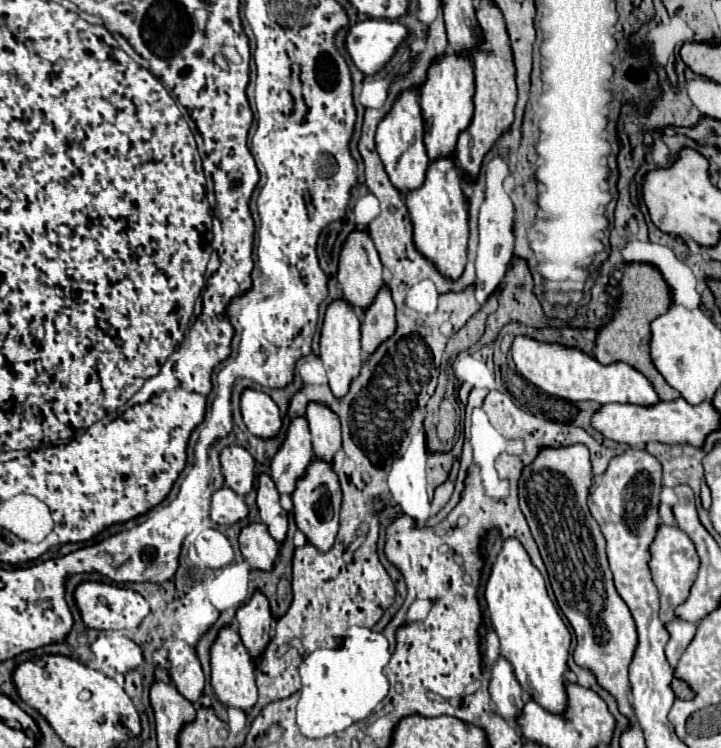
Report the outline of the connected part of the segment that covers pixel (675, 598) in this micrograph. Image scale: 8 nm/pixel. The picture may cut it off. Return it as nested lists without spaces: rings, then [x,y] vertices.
[[[659,526],[657,538],[651,544],[651,574],[653,574],[653,582],[659,588],[661,594],[661,620],[665,622],[673,622],[677,620],[675,616],[675,608],[685,602],[685,598],[689,596],[689,590],[697,578],[697,570],[699,570],[699,556],[695,552],[695,546],[691,542],[691,538],[673,526]]]

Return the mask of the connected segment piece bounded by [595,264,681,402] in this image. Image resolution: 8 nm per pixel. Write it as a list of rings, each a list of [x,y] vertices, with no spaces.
[[[627,264],[623,270],[619,292],[621,294],[617,300],[617,314],[607,326],[603,326],[599,330],[599,336],[595,342],[597,362],[601,362],[605,366],[613,364],[613,362],[625,362],[625,364],[637,368],[653,384],[655,392],[659,394],[659,398],[663,402],[677,400],[681,394],[677,390],[673,390],[667,382],[663,384],[663,376],[657,372],[657,368],[653,366],[653,360],[649,356],[649,342],[651,342],[649,326],[651,326],[653,318],[659,318],[661,314],[665,314],[665,310],[669,310],[669,306],[673,302],[669,284],[661,276],[661,272],[651,264]]]

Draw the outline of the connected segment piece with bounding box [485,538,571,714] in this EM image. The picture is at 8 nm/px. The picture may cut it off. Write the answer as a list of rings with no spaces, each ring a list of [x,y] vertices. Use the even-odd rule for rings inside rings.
[[[509,538],[497,554],[485,588],[485,600],[491,624],[501,640],[501,656],[511,662],[517,682],[525,696],[553,714],[565,714],[569,698],[565,690],[567,654],[571,634],[551,602],[541,572],[531,564],[519,540]]]

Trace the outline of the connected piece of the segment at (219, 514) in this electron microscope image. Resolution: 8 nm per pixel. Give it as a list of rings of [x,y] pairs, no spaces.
[[[221,488],[211,496],[211,520],[221,526],[233,526],[247,518],[249,508],[231,488]]]

